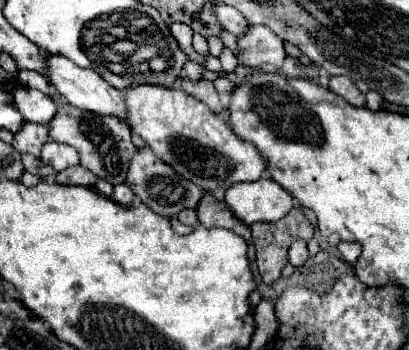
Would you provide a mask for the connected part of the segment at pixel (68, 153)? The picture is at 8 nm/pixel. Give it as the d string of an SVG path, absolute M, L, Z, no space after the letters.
M49 141L41 149L41 161L45 165L51 165L55 171L61 171L61 169L67 169L67 167L79 165L79 153L69 145Z

